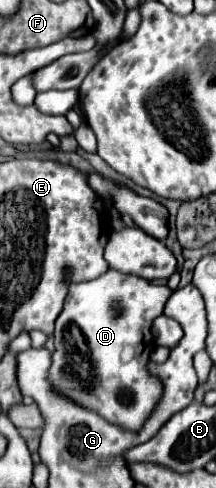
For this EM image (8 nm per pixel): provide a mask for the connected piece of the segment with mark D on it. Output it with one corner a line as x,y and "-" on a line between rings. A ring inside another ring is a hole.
109,269
105,275
93,281
71,283
69,297
65,299
63,311
55,321
55,351
51,355
49,367
51,389
57,395
73,399
85,409
97,411
105,421
117,427
123,427
133,433
141,431
145,419
149,419
151,411
155,411
155,403
159,403
163,395
161,381
157,381
157,375
147,371
147,363
151,361
151,351
155,347
155,343
149,343
147,339
153,339
151,323
163,313
163,307
169,297
171,291
167,285
155,285
137,275
125,275
115,269

